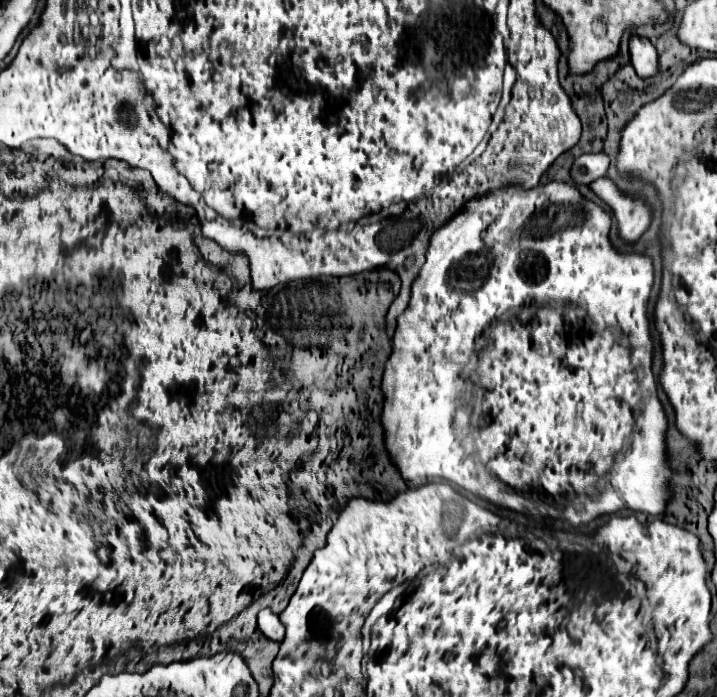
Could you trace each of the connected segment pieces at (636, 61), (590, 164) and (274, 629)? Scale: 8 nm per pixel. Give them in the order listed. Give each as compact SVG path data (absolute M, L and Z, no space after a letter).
M632 36L630 58L632 58L632 66L640 78L652 78L658 74L658 52L648 38Z
M600 152L600 154L584 154L574 160L572 166L572 180L574 184L590 184L598 178L602 178L608 172L610 158Z
M268 608L260 610L258 614L258 628L260 632L268 638L268 640L274 640L274 642L282 642L284 638L284 624L278 620L278 616L274 612L270 612Z

